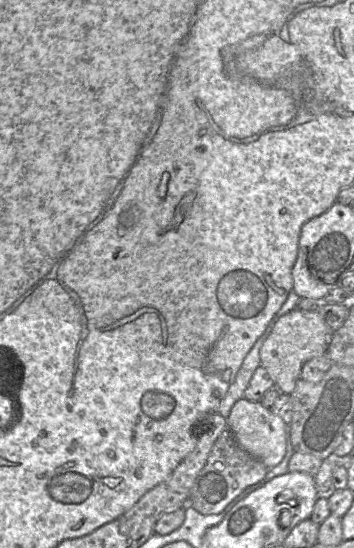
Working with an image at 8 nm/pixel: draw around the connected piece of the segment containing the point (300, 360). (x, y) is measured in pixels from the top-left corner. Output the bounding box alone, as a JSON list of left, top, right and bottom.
[260,308,332,395]

